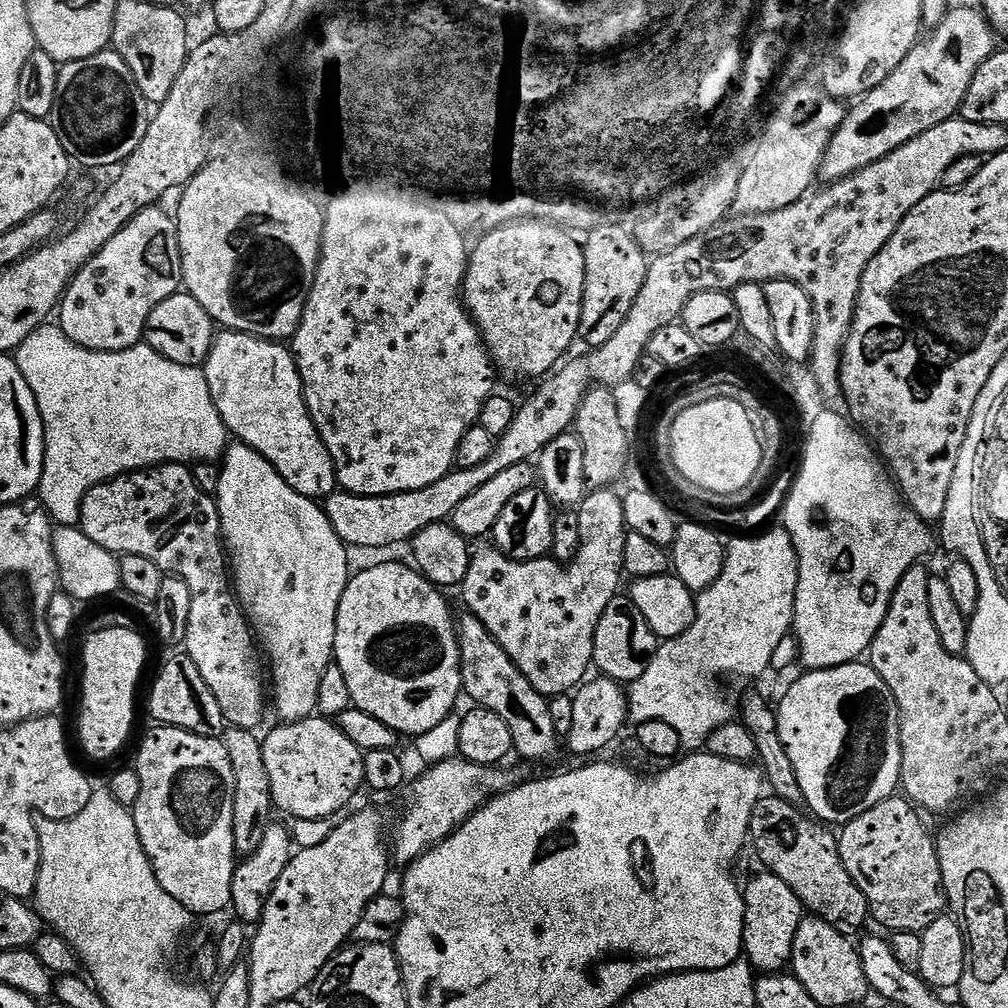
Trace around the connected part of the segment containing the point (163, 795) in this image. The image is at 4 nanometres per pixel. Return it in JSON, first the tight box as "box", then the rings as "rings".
{"box":[130,726,238,917],"rings":[[[156,726],[153,729],[153,732],[141,742],[140,753],[137,754],[136,761],[134,761],[138,778],[142,778],[142,790],[138,793],[138,802],[130,809],[134,818],[134,826],[138,826],[138,838],[150,858],[152,869],[162,886],[162,890],[166,890],[166,894],[170,894],[170,898],[182,902],[182,906],[186,906],[186,910],[197,917],[212,916],[215,912],[222,911],[223,908],[227,909],[232,903],[230,886],[238,863],[236,847],[234,846],[234,769],[230,766],[230,757],[226,754],[223,739],[215,736],[199,736],[181,728]]]}

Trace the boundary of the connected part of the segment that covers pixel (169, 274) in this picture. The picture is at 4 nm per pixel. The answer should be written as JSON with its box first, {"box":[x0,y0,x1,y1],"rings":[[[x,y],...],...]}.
{"box":[58,206,183,352],"rings":[[[160,206],[143,208],[76,273],[58,305],[58,327],[70,342],[83,348],[99,352],[126,350],[143,341],[144,327],[154,306],[176,295],[183,283],[175,219]]]}

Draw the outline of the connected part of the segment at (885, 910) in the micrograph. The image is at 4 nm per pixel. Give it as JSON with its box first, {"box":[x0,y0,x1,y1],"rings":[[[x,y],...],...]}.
{"box":[838,795,946,933],"rings":[[[894,795],[888,800],[878,802],[878,806],[866,810],[866,814],[843,825],[838,836],[840,857],[858,890],[866,894],[871,919],[888,928],[889,933],[922,933],[930,926],[930,922],[941,916],[946,908],[944,879],[936,853],[936,841],[933,833],[930,834],[924,829],[919,815],[921,816],[921,813],[907,799]]]}

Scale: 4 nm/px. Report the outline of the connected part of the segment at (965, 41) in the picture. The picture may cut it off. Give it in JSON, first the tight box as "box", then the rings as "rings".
{"box":[818,12,994,182],"rings":[[[952,12],[928,37],[925,35],[918,39],[898,68],[884,82],[874,86],[851,105],[853,108],[849,107],[845,111],[843,122],[836,127],[828,145],[824,147],[818,169],[819,179],[831,182],[861,172],[866,166],[886,158],[886,154],[898,150],[898,146],[910,142],[910,138],[926,134],[926,130],[934,130],[934,126],[949,119],[964,99],[968,82],[972,80],[978,66],[982,66],[982,62],[986,62],[994,54],[994,32],[991,27],[981,24],[972,12]]]}

